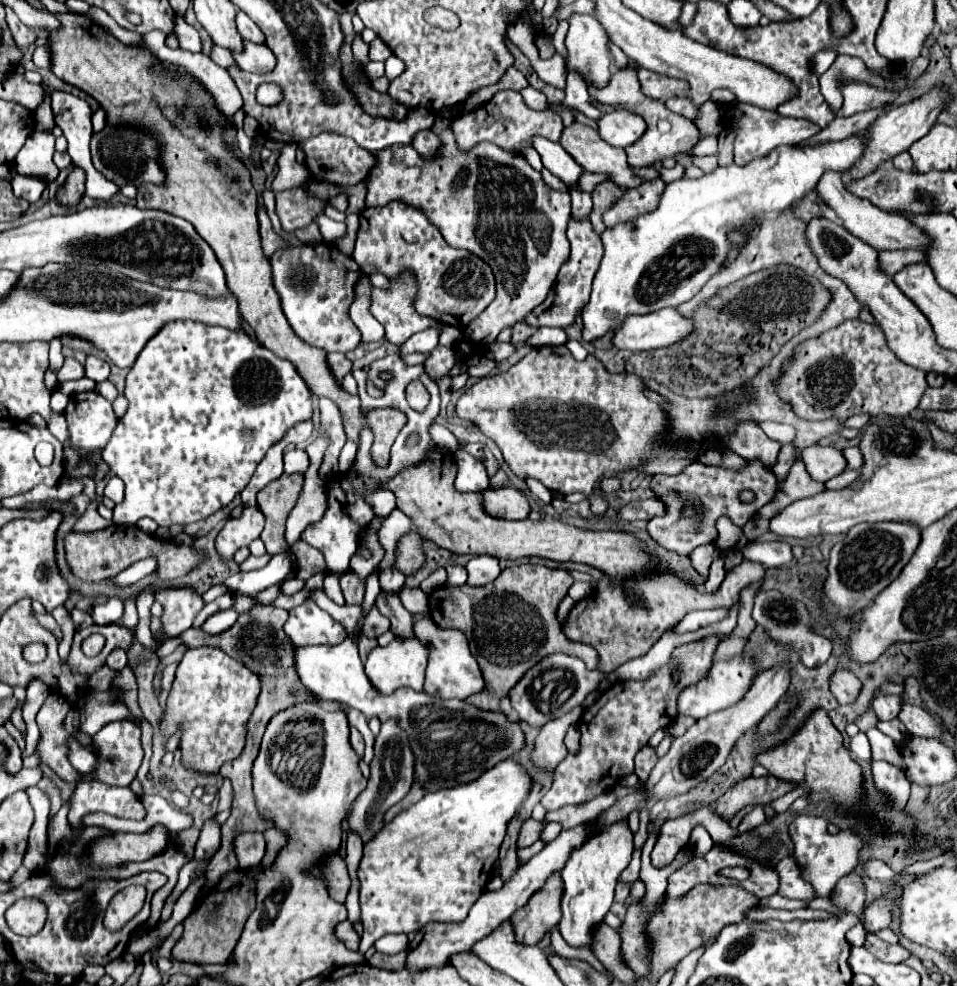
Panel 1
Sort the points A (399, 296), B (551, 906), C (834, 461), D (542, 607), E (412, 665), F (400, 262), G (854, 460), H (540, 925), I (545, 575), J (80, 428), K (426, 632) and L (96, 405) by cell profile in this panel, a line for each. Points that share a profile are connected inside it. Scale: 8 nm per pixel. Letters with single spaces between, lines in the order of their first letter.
A
B H
C
D I
E
F
G
J L
K

